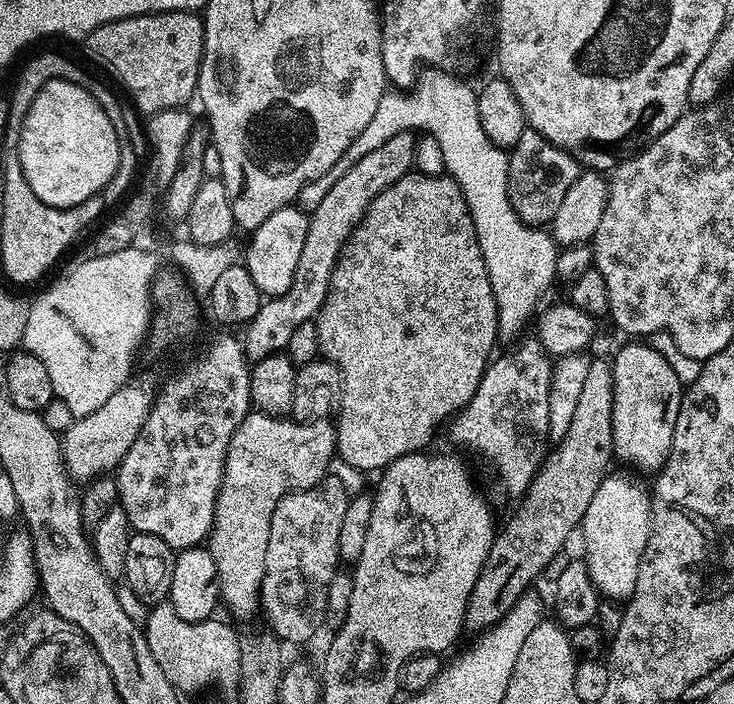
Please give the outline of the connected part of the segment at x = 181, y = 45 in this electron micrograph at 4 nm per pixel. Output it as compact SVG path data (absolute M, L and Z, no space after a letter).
M153 12L151 16L131 16L106 22L87 37L86 44L112 67L113 74L128 87L133 102L144 114L184 108L187 100L197 95L196 87L204 53L204 22L196 12Z

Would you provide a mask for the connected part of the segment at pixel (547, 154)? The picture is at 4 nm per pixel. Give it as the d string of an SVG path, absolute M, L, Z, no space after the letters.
M527 127L518 142L508 152L508 193L516 213L527 224L551 225L558 214L570 186L582 173L582 165L571 152L559 148L542 134Z

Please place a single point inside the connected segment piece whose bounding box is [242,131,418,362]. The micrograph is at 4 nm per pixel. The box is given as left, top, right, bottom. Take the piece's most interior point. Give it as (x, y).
(330, 226)

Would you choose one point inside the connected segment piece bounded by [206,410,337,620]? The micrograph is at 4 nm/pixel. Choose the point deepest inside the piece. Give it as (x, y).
(269, 456)

